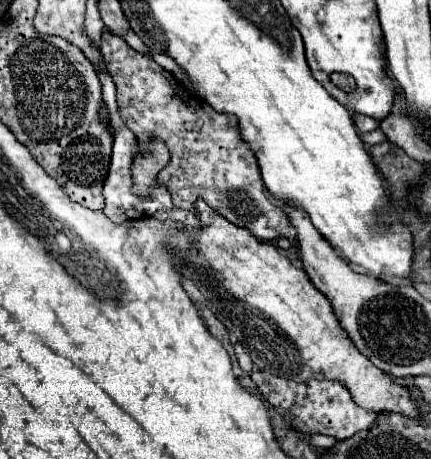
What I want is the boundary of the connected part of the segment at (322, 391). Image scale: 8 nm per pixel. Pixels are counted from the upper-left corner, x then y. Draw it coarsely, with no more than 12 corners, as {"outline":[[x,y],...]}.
{"outline":[[250,377],[292,429],[342,441],[376,413],[338,381]]}

